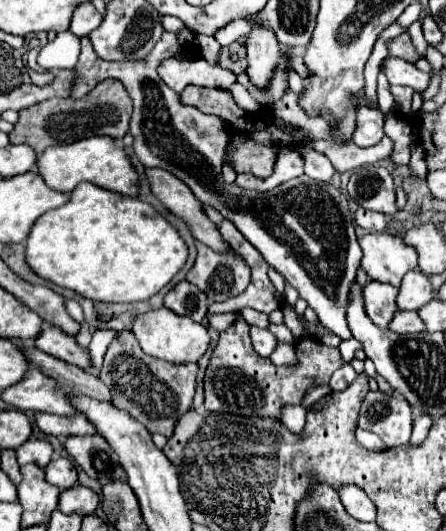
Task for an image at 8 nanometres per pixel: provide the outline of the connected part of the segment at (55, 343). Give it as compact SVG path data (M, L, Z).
M45 324L41 334L35 340L35 346L67 364L75 364L83 370L91 372L91 356L89 350L79 346L79 342L75 338L69 338L67 334L63 334L63 330L57 330L57 326L49 326Z

